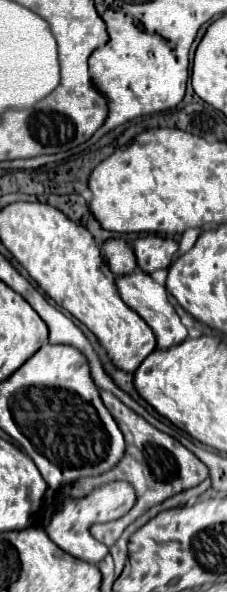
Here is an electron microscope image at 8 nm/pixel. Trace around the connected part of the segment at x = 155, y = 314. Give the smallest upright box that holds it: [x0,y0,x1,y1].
[116,270,188,348]

